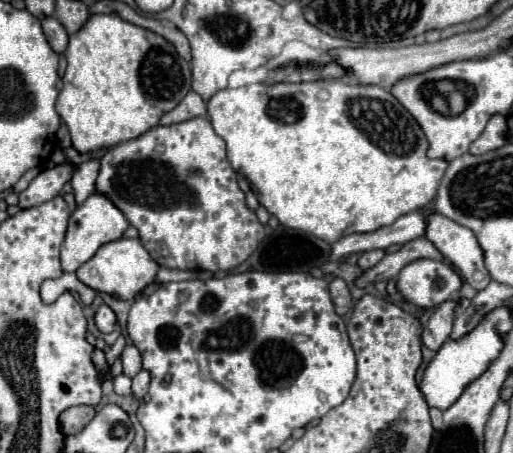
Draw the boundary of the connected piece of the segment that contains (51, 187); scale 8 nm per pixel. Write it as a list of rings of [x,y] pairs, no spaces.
[[[62,162],[56,168],[50,170],[42,170],[32,182],[30,186],[20,192],[20,208],[32,208],[32,206],[40,206],[48,200],[52,200],[54,196],[58,196],[58,192],[62,190],[62,186],[70,180],[74,170],[74,164],[70,162]]]

